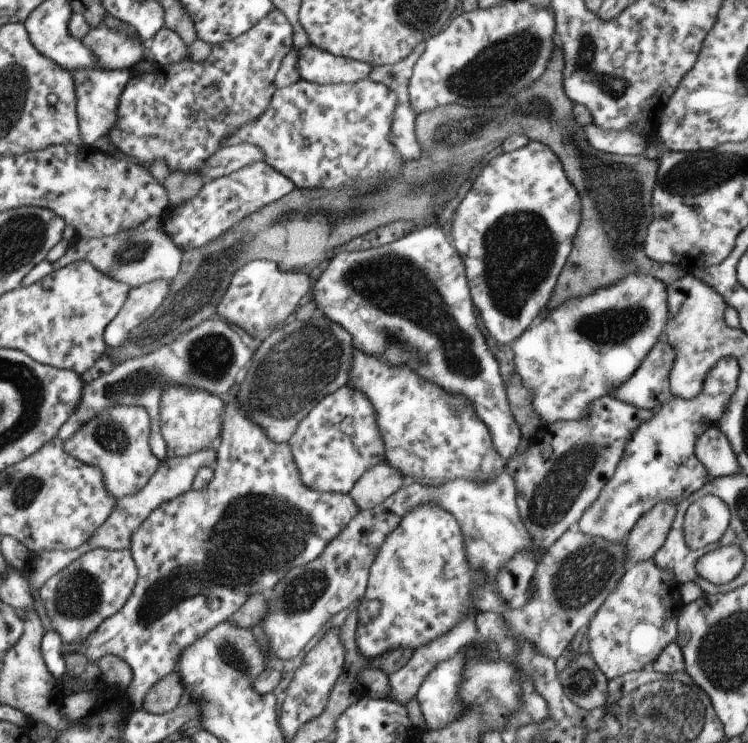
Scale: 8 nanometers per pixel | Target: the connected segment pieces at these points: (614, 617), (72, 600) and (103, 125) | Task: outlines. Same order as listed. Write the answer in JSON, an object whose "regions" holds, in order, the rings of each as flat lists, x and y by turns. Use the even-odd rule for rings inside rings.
{"regions":[[[653,558,626,567,618,586,609,594,589,626,585,628,591,659,596,662,608,681,629,672,641,671,646,665,653,664,666,646,675,642,678,636,677,620,684,605,681,585,671,572,658,568]],[[97,548,84,553,72,564,54,573,47,582,47,590,41,594,52,630,60,634,63,644,86,640,107,618,128,604,137,578,138,569,129,548,117,551]],[[78,69,75,71,70,71,74,74,74,80,76,82,76,93,77,93,77,114,78,118,80,118,80,131,82,134,82,138,84,139,85,143,93,144,101,135,107,135,110,133,110,130,116,126,118,122,118,106,120,106,120,98,121,94,125,90,125,86,129,84,130,77,132,75,132,71,129,69,122,69,122,70,113,70,113,71,105,71,104,69]]]}

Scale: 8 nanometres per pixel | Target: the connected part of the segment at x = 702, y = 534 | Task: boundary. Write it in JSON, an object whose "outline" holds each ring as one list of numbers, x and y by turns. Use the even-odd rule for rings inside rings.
{"outline":[[706,495,687,508,683,520,685,543,693,551,714,544,728,528,730,511,717,496]]}

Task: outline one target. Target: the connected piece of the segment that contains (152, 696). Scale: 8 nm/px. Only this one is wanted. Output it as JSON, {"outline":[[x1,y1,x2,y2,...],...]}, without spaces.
{"outline":[[175,670,158,680,146,693,142,703,142,710,152,714,166,714,172,712,185,701,183,684]]}

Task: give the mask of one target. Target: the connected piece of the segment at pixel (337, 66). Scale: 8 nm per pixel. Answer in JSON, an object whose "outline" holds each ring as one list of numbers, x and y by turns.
{"outline":[[309,44,299,50,301,78,317,85,350,84,368,79,373,65,348,57,339,57]]}

